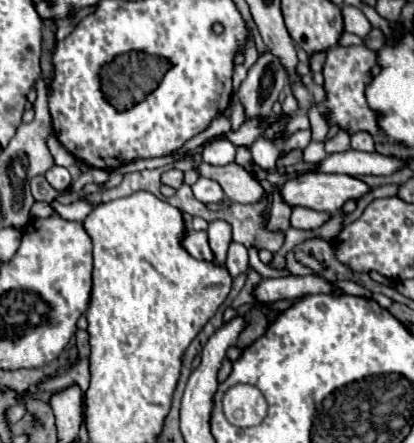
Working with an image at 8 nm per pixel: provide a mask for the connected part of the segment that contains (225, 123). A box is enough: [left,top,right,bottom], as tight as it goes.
[176,115,231,154]

